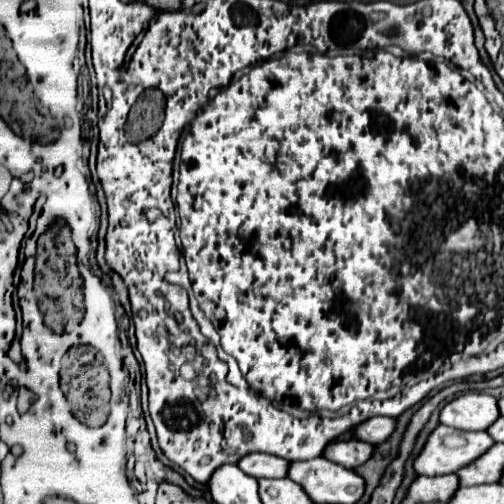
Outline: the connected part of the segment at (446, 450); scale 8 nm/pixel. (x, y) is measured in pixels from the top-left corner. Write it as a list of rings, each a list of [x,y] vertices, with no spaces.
[[[438,425],[432,431],[432,435],[428,437],[428,443],[424,445],[422,453],[416,457],[414,469],[418,475],[426,475],[426,477],[456,473],[456,471],[460,471],[460,467],[466,467],[468,463],[472,463],[480,455],[484,455],[484,451],[488,451],[488,447],[492,447],[492,445],[494,445],[494,439],[486,431],[474,433],[474,431],[460,431],[460,429],[452,429],[446,425]]]

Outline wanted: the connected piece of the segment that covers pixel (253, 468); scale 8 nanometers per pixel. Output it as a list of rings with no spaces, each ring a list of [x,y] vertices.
[[[258,453],[258,455],[242,457],[238,467],[254,479],[282,479],[282,477],[288,477],[290,461],[276,455]]]

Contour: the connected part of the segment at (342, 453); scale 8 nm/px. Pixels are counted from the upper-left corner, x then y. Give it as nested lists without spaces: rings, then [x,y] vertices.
[[[350,439],[350,441],[330,443],[322,455],[332,463],[344,465],[346,469],[356,469],[362,463],[366,463],[372,457],[372,453],[374,453],[374,445],[364,443],[360,439]]]

